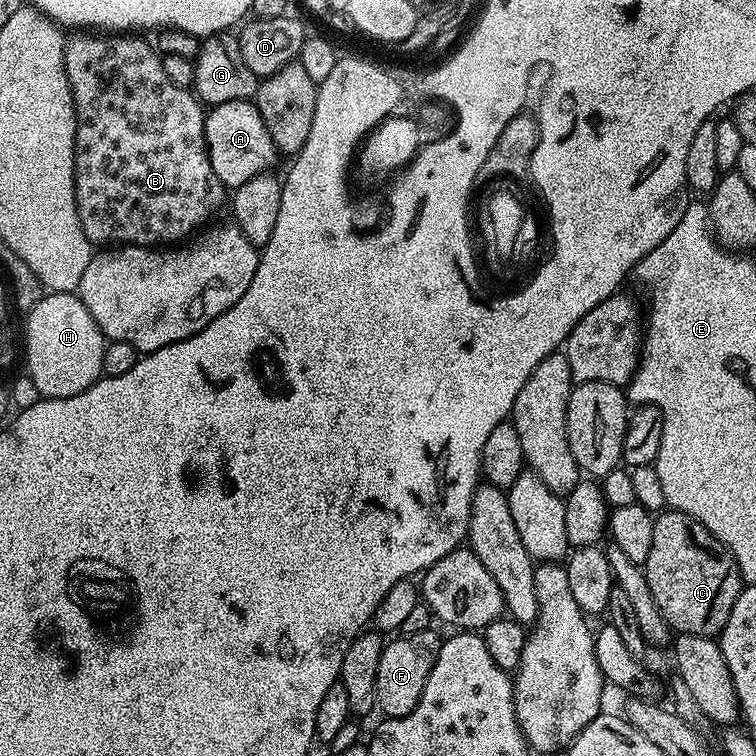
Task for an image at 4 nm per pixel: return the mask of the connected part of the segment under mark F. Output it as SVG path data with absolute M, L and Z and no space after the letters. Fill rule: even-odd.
M431 627L418 634L397 635L385 643L376 679L376 702L385 717L405 716L418 706L418 698L422 698L422 690L426 690L426 678L430 678L430 670L434 670L441 643L442 636Z

